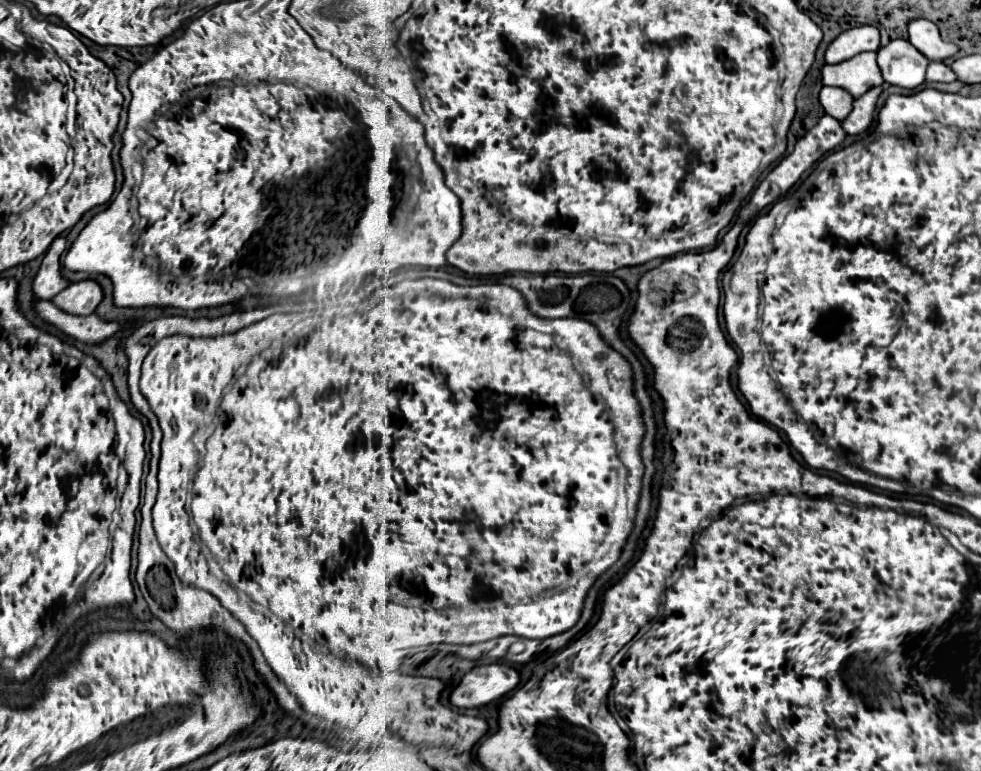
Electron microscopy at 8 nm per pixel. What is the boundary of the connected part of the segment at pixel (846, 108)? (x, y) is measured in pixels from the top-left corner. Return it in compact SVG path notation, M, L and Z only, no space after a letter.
M822 87L820 105L824 107L826 115L832 115L832 117L844 121L852 111L854 97L842 87Z

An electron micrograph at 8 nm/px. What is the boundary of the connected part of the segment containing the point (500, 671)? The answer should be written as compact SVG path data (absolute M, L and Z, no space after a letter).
M506 663L478 665L462 677L460 685L452 691L450 701L460 709L482 707L502 699L518 683L520 683L518 671Z

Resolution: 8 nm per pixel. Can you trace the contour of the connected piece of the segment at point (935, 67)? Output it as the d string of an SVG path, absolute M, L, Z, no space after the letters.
M932 61L928 67L926 81L942 81L942 83L952 83L956 81L956 73L950 71L950 67L942 61Z

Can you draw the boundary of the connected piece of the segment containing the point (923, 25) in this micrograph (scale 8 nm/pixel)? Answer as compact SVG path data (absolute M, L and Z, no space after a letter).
M914 19L914 23L908 25L908 31L910 31L908 41L928 59L930 57L948 59L948 57L954 57L960 49L956 43L942 41L942 37L938 33L938 27L928 19Z

